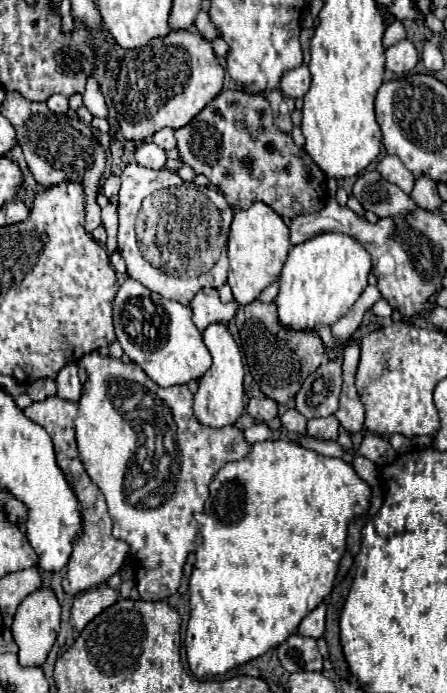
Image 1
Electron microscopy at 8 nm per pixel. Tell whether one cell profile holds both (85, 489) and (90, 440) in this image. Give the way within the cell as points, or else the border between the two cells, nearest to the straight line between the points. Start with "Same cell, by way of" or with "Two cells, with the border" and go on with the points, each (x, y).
Two cells, with the border (77, 403), (78, 414), (74, 419), (74, 423), (78, 457), (82, 461), (82, 465), (90, 476), (92, 483), (104, 494), (111, 520)

